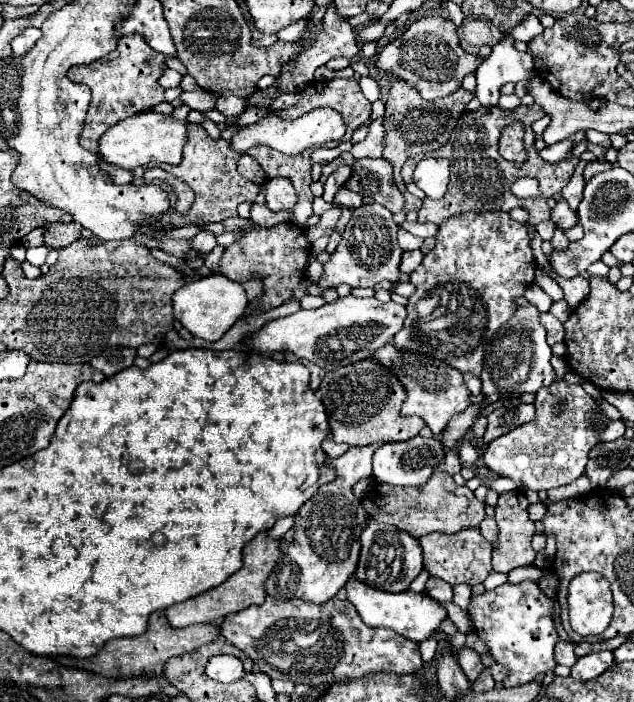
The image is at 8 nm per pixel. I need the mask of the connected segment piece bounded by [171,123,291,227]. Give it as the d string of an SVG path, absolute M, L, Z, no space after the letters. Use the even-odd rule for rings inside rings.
M195 123L189 125L189 141L183 149L183 161L177 167L171 167L171 173L177 175L181 181L185 181L193 192L203 192L203 195L199 195L193 201L187 215L171 217L173 227L183 227L183 225L205 227L207 223L217 223L217 221L225 221L229 217L237 217L237 205L239 203L251 203L251 219L259 227L273 227L277 223L291 219L291 213L285 213L285 211L283 213L271 213L265 205L255 203L255 197L259 193L259 185L249 181L249 179L243 179L243 175L237 171L239 159L241 159L241 153L231 151L229 141L211 139L203 127L195 125ZM213 191L215 191L215 197L213 197Z

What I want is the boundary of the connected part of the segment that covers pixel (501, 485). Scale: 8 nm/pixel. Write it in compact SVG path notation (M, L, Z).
M497 477L497 479L493 479L493 481L489 483L489 489L497 491L497 493L503 493L503 491L513 491L513 489L517 489L517 487L513 485L513 481L511 481L511 479Z

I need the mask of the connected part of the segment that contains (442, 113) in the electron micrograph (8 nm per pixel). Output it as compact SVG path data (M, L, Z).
M393 81L391 89L389 89L389 99L385 103L385 117L383 117L383 125L385 125L385 145L383 145L383 159L391 161L393 165L393 179L395 185L399 187L399 191L405 195L405 213L409 211L417 211L421 207L421 199L411 195L403 183L399 171L403 167L403 163L411 157L411 155L429 155L431 151L439 149L445 145L445 141L449 139L453 127L457 125L457 119L461 117L461 113L465 111L467 103L473 99L473 93L465 91L465 89L457 89L455 93L451 93L445 99L435 99L435 101L423 101L419 97L419 93L405 81Z

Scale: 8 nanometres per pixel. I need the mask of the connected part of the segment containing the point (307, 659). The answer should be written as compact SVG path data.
M273 599L225 617L221 635L247 653L255 667L271 679L315 685L353 681L367 673L417 673L423 667L419 645L391 629L367 627L349 601L331 599L315 605L305 599Z

